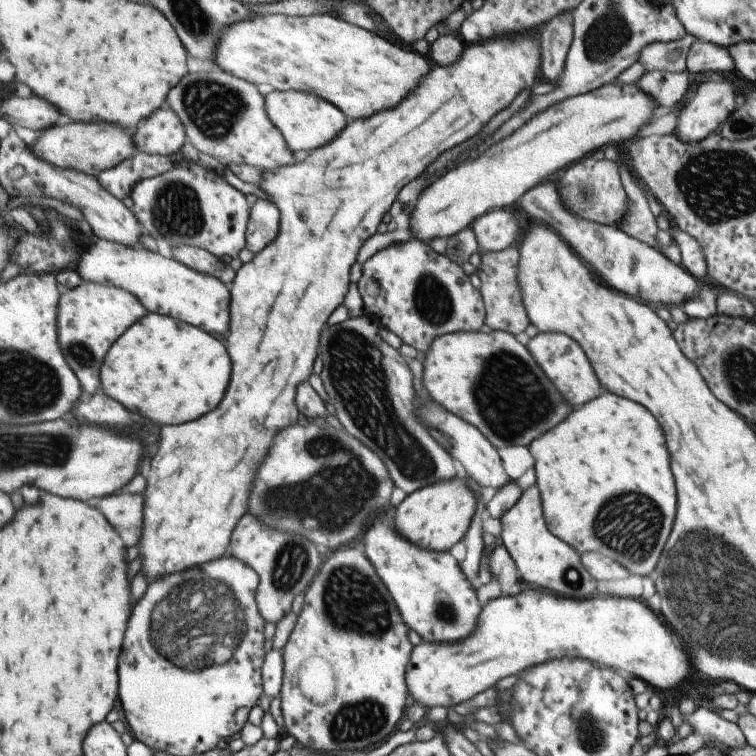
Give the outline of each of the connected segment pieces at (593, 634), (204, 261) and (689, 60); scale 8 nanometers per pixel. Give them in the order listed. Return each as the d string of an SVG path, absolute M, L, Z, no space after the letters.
M527 588L517 595L494 596L482 607L473 630L461 640L452 643L422 643L413 647L406 664L404 681L410 702L413 700L429 710L432 706L451 707L467 700L478 692L494 686L497 680L509 674L519 674L521 670L535 666L553 658L575 657L605 664L618 672L632 674L641 679L650 691L662 692L685 684L689 678L689 660L681 648L679 638L661 622L641 598L612 597L596 592L592 597L555 596Z
M185 245L171 246L172 258L184 264L187 268L197 272L211 275L219 279L223 284L231 284L234 271L228 264L224 264L220 259L206 250Z
M697 40L688 50L686 56L686 72L699 74L699 72L734 72L733 59L725 47Z

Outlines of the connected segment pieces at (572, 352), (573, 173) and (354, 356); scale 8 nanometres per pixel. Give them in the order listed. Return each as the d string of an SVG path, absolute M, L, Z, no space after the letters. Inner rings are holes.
M548 330L546 333L537 333L525 346L540 370L547 375L551 384L555 385L556 391L561 393L564 401L567 401L572 408L576 409L601 394L602 389L595 373L591 370L591 364L583 349L572 338Z
M591 154L585 155L567 166L561 174L557 187L562 205L573 214L600 225L615 225L626 215L628 198L626 197L617 173L618 164L603 157L596 160Z
M365 314L334 324L324 325L320 332L318 354L322 360L322 371L319 375L323 390L333 406L335 417L363 446L375 452L385 468L389 478L397 488L407 495L421 486L437 481L448 481L455 477L452 458L427 434L423 425L414 414L413 378L403 356L397 349L387 345L377 335L378 325Z

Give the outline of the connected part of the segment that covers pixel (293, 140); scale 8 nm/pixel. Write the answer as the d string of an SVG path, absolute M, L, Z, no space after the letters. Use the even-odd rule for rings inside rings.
M272 91L264 97L264 112L283 135L288 149L302 155L331 142L345 126L345 116L330 102L303 91Z

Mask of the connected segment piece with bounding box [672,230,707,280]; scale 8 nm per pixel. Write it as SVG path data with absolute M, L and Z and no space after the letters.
M675 230L672 240L678 246L681 266L696 279L707 279L706 262L699 243L682 230Z

